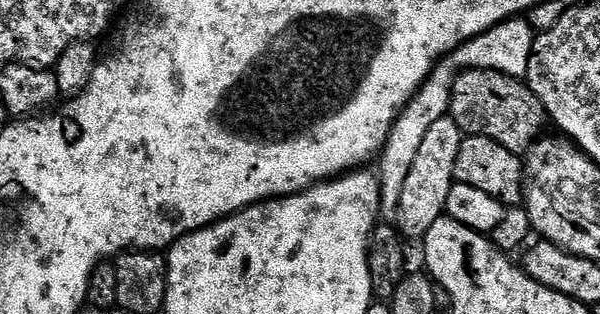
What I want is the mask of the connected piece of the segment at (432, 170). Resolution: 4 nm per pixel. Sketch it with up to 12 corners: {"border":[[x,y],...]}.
{"border":[[429,129],[401,188],[397,226],[422,239],[444,217],[461,131]]}

